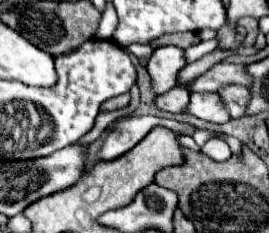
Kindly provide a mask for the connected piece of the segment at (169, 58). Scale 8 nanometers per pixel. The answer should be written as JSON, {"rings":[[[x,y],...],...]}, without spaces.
{"rings":[[[165,46],[153,50],[147,64],[147,72],[151,76],[151,90],[155,94],[171,90],[177,84],[177,76],[185,68],[185,64],[185,50],[179,46]]]}

